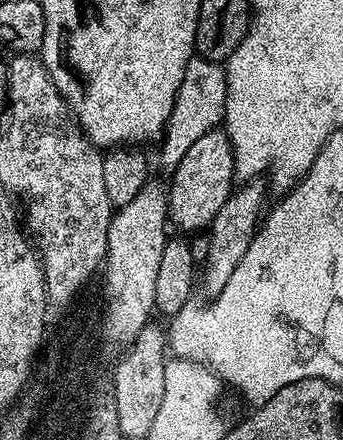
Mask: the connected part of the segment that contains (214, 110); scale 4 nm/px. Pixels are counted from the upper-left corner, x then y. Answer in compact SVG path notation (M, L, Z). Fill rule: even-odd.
M195 56L185 67L184 81L177 91L172 114L162 135L160 162L168 170L179 164L188 149L201 137L213 131L222 121L226 111L227 82L225 69L217 62Z

